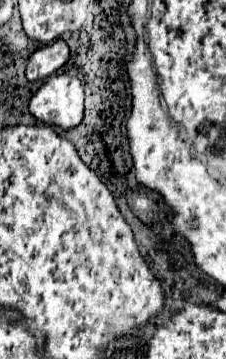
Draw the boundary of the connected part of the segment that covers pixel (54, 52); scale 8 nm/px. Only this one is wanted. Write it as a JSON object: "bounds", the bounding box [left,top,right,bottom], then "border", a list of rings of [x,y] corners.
{"bounds":[26,39,70,81],"border":[[[56,39],[50,45],[38,47],[28,59],[26,79],[28,81],[46,79],[48,75],[56,73],[68,61],[68,55],[70,55],[70,51],[68,51],[68,45],[64,39]]]}

